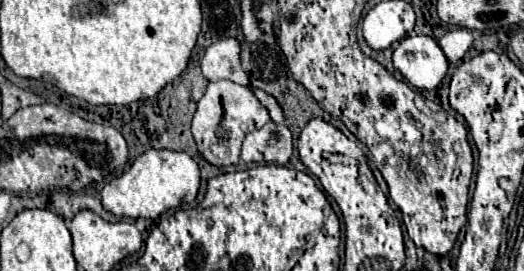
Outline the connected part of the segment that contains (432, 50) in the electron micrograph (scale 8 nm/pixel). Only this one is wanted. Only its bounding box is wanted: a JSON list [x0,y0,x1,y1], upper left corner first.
[392,36,448,90]

